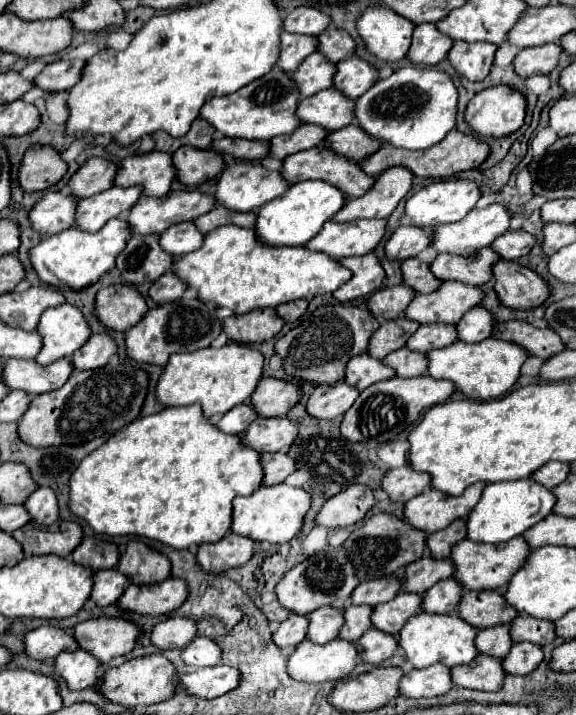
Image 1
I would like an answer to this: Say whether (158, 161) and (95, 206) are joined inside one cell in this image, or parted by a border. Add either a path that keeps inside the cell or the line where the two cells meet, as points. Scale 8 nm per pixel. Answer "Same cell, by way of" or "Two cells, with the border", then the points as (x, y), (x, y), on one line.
Two cells, with the border (114, 185), (119, 188), (132, 188), (133, 186), (141, 187), (142, 195)

